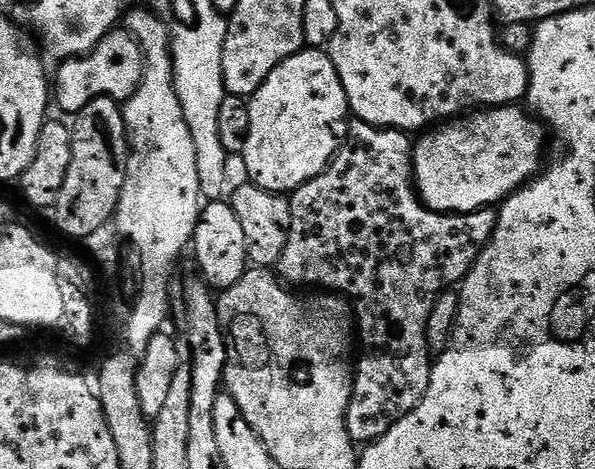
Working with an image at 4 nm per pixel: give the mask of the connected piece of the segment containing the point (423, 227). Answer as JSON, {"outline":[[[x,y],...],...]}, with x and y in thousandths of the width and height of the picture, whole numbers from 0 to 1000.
{"outline":[[[590,258],[588,284],[580,303],[570,316],[568,326],[555,343],[555,352],[538,375],[518,384],[504,403],[486,416],[491,443],[491,478],[484,495],[484,520],[477,529],[477,546],[471,546],[464,576],[476,603],[494,610],[543,610],[543,620],[560,623],[568,631],[580,631],[592,646],[592,665],[598,676],[598,712],[605,723],[605,753],[598,763],[598,795],[595,802],[595,840],[585,861],[585,921],[588,936],[598,947],[620,947],[645,930],[662,906],[686,878],[692,878],[706,861],[706,853],[716,842],[716,829],[723,817],[723,783],[726,757],[716,701],[719,699],[719,674],[726,674],[726,657],[733,648],[736,629],[768,612],[790,586],[790,574],[797,569],[797,557],[810,542],[810,531],[824,518],[824,505],[837,475],[837,448],[812,443],[797,450],[795,456],[753,456],[724,448],[709,429],[696,386],[696,316],[687,284],[674,277],[652,277],[640,269],[620,269],[615,260]]]}

